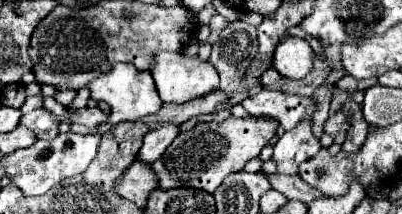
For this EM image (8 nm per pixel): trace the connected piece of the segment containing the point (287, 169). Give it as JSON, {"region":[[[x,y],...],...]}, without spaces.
{"region":[[[315,101],[313,105],[307,107],[307,115],[297,123],[297,127],[291,131],[285,131],[275,143],[273,159],[277,161],[277,173],[289,173],[289,175],[297,173],[297,167],[321,149],[319,139],[311,131],[311,125],[313,125],[311,119],[317,109],[319,107]]]}

